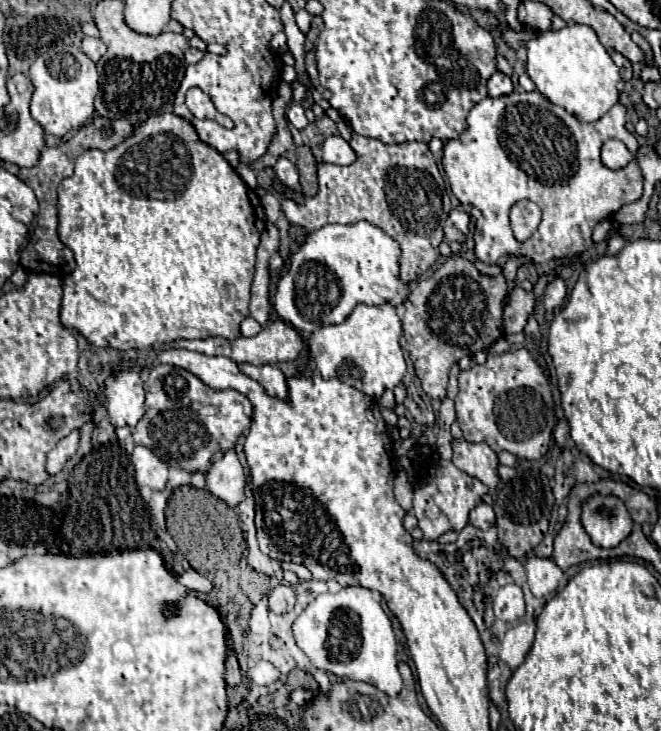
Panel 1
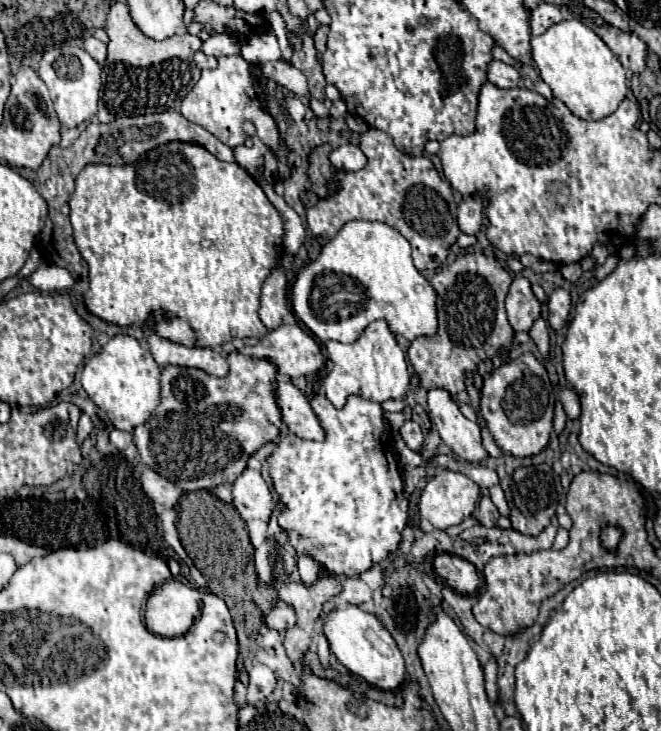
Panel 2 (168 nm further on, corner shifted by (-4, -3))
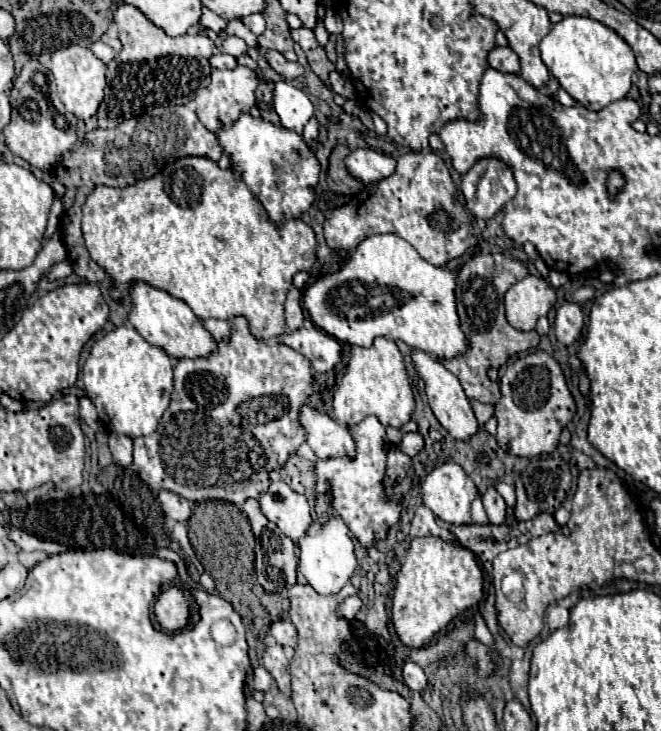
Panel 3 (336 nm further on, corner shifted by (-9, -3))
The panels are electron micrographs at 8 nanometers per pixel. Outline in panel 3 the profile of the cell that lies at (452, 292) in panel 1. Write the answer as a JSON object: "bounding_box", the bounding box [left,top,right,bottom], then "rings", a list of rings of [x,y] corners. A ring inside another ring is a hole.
{"bounding_box":[441,254,539,404],"rings":[[[479,254],[473,256],[463,264],[463,270],[457,280],[457,312],[463,324],[463,330],[469,338],[469,350],[463,356],[457,356],[455,360],[441,360],[443,366],[453,372],[469,400],[479,400],[483,404],[495,404],[501,396],[497,382],[491,382],[487,376],[487,370],[501,368],[513,354],[519,354],[523,350],[533,350],[539,344],[539,334],[535,330],[521,332],[515,330],[511,324],[507,324],[505,308],[503,308],[503,296],[505,292],[517,282],[523,280],[529,274],[527,266],[523,266],[519,260],[513,260],[505,254]]]}

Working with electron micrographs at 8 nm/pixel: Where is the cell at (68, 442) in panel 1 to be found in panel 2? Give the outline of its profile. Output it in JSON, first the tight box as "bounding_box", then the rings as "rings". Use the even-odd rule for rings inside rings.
{"bounding_box":[78,414,92,444],"rings":[[[82,414],[80,422],[78,422],[78,444],[82,444],[88,438],[90,430],[92,430],[92,422],[90,422],[90,418],[86,414]]]}

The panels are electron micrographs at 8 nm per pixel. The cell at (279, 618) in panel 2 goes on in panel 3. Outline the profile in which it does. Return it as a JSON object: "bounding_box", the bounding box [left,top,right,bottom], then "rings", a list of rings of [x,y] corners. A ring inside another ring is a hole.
{"bounding_box":[271,620,297,648],"rings":[[[283,620],[273,622],[271,634],[283,648],[295,648],[297,646],[297,632],[295,632],[295,626],[291,622],[283,622]]]}

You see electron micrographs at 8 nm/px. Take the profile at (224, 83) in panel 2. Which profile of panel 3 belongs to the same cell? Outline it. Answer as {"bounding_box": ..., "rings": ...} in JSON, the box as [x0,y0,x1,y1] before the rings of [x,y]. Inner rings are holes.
{"bounding_box":[195,66,257,130],"rings":[[[237,66],[233,72],[211,72],[211,84],[197,92],[195,104],[197,104],[197,116],[205,124],[207,130],[219,128],[219,120],[223,124],[233,124],[239,118],[239,112],[247,112],[255,106],[255,90],[257,90],[257,74],[249,68]]]}

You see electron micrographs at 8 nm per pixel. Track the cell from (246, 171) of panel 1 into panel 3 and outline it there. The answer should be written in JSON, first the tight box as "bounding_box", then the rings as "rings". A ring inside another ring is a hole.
{"bounding_box":[55,106,223,284],"rings":[[[171,106],[171,108],[155,108],[147,116],[147,124],[139,118],[125,120],[113,130],[91,130],[83,144],[71,152],[67,152],[61,160],[61,164],[55,166],[55,176],[61,184],[65,184],[67,192],[63,196],[65,212],[61,216],[61,232],[63,240],[67,244],[67,260],[73,268],[73,272],[81,278],[85,278],[91,284],[99,284],[107,278],[107,272],[91,260],[81,228],[81,204],[85,202],[87,194],[95,190],[97,186],[113,186],[113,188],[125,188],[139,180],[153,178],[169,160],[177,160],[183,156],[203,156],[213,162],[221,158],[223,152],[219,152],[219,144],[215,144],[215,134],[209,132],[201,120],[195,116],[195,112],[187,106]]]}

